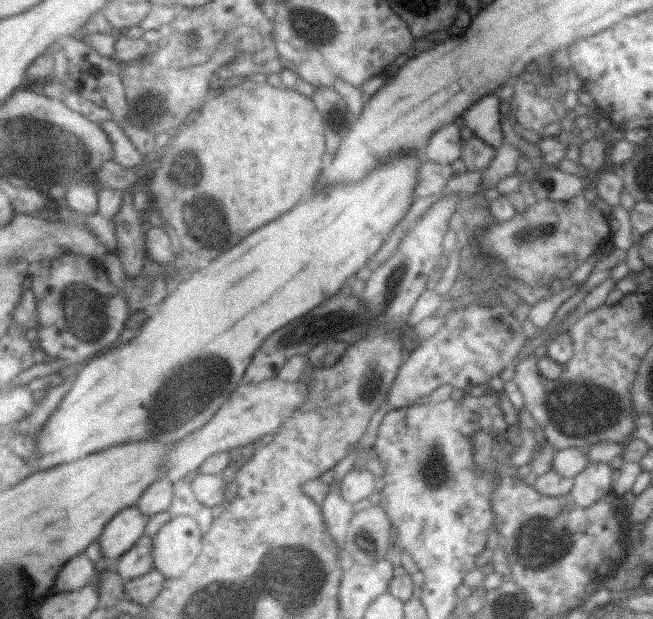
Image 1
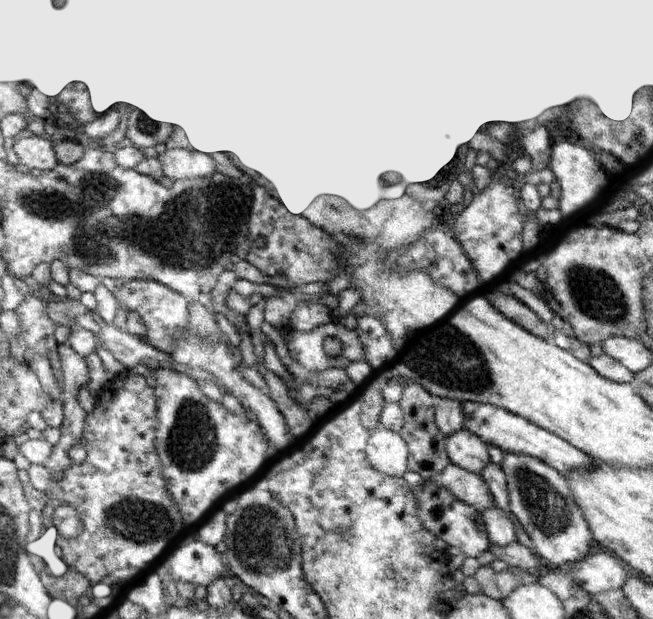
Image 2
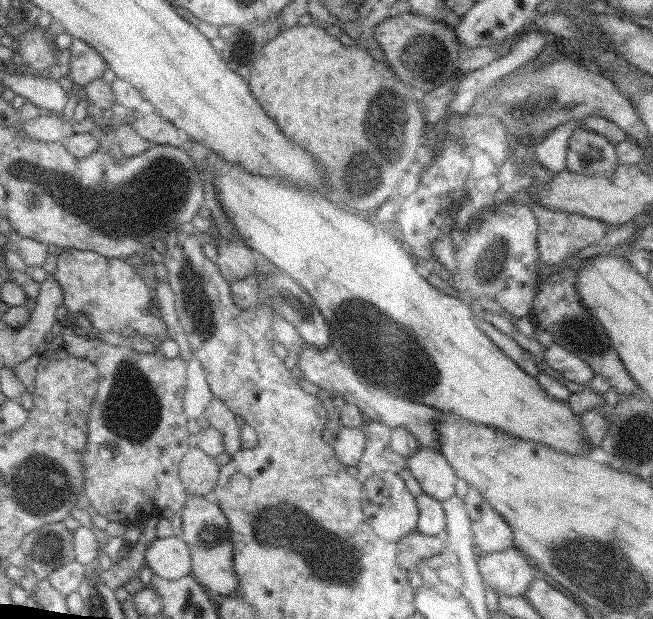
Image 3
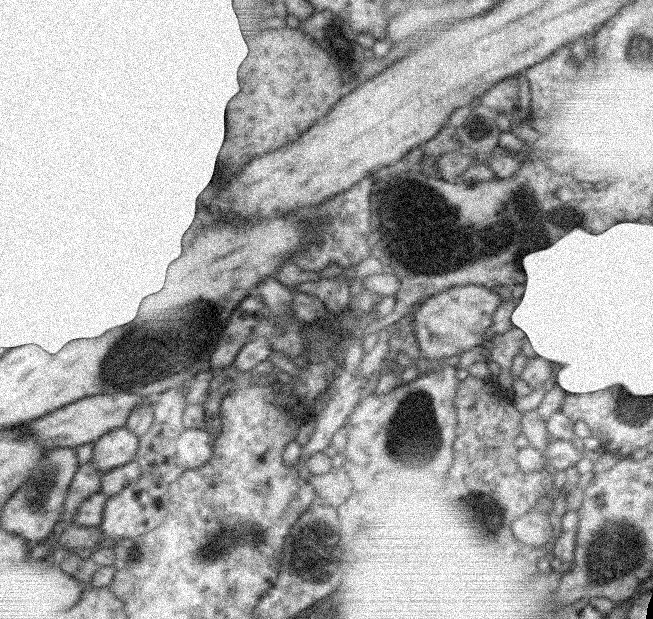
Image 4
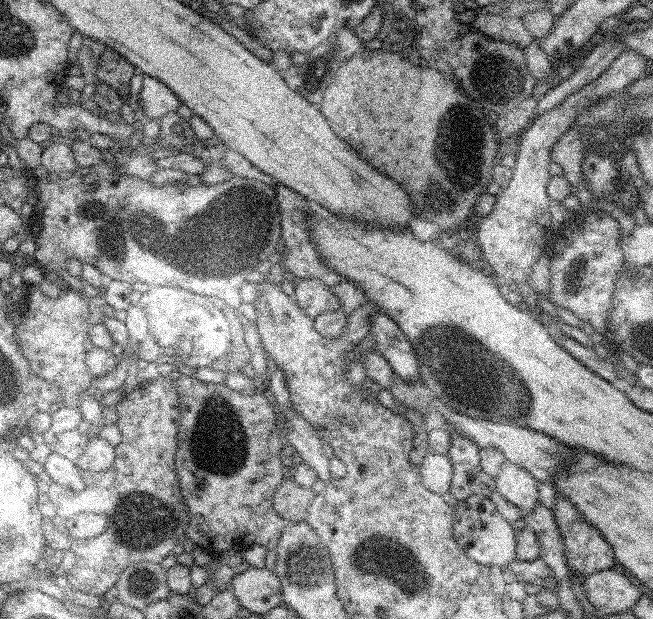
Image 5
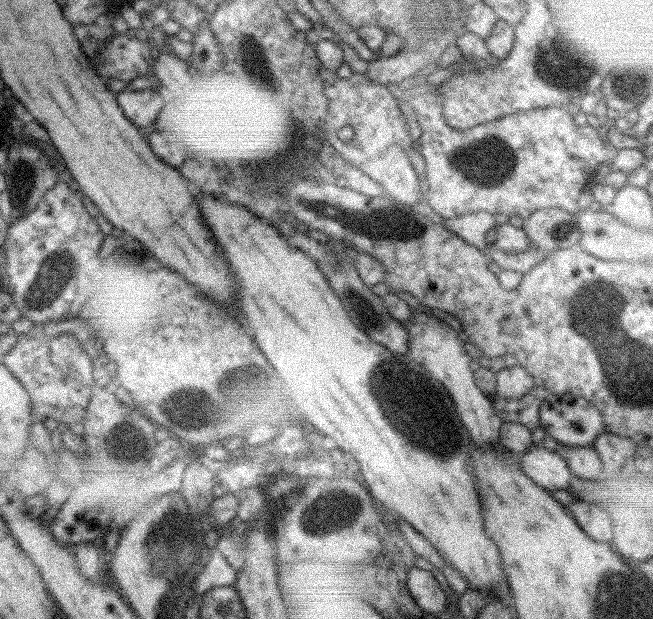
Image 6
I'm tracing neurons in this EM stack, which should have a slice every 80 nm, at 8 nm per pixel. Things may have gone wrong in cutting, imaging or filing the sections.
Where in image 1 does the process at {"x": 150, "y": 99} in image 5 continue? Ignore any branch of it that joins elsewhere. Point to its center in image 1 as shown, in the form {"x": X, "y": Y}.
{"x": 484, "y": 119}

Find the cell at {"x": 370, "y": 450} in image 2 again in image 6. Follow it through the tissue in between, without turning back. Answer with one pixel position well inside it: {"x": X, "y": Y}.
{"x": 512, "y": 382}

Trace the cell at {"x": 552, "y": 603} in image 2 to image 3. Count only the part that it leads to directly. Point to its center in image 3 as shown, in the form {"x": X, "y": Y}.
{"x": 453, "y": 615}

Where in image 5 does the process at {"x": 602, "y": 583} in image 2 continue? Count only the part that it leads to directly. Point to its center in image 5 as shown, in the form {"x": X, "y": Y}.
{"x": 609, "y": 593}

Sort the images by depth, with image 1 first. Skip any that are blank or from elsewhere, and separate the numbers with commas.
1, 6, 3, 5, 4, 2

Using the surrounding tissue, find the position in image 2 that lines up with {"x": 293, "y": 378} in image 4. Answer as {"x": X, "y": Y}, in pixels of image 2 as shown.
{"x": 321, "y": 394}

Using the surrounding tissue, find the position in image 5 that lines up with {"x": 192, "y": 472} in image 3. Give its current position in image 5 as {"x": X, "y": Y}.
{"x": 286, "y": 504}

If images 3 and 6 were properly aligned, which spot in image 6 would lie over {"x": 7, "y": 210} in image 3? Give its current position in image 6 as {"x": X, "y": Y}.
{"x": 290, "y": 29}

